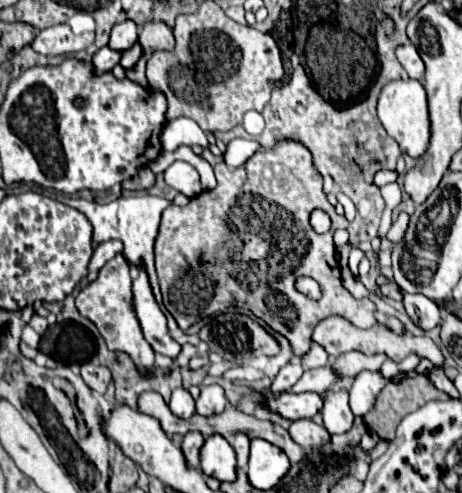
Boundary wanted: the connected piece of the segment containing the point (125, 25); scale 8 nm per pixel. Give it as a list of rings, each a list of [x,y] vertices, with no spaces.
[[[123,20],[113,26],[111,38],[109,38],[109,48],[113,50],[129,50],[137,42],[137,24],[133,20]]]

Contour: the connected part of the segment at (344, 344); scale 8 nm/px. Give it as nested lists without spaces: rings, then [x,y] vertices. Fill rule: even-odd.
[[[331,316],[331,318],[325,318],[323,322],[317,324],[315,332],[313,332],[313,342],[317,342],[319,346],[325,348],[325,352],[329,354],[331,360],[339,358],[341,354],[349,352],[349,350],[359,350],[367,356],[373,356],[373,354],[387,354],[391,360],[395,362],[401,362],[403,358],[407,358],[409,354],[419,354],[423,358],[429,358],[437,368],[443,364],[443,356],[437,348],[437,344],[429,338],[429,336],[411,336],[411,334],[397,334],[393,330],[389,330],[383,322],[377,322],[375,326],[371,326],[369,330],[361,330],[357,328],[355,324],[351,324],[349,320],[345,318],[339,318],[339,316]]]

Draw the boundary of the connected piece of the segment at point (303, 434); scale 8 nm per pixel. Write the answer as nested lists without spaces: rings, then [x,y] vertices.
[[[311,418],[291,422],[289,434],[303,448],[319,448],[321,444],[327,444],[331,440],[331,434],[323,426],[315,424]]]

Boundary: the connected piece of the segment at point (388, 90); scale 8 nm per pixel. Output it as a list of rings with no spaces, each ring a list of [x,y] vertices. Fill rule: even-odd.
[[[397,78],[385,84],[385,88],[379,94],[377,114],[387,134],[399,142],[405,154],[409,154],[411,158],[419,158],[425,154],[429,146],[429,138],[431,138],[431,122],[429,122],[429,112],[427,112],[427,96],[419,80]]]

